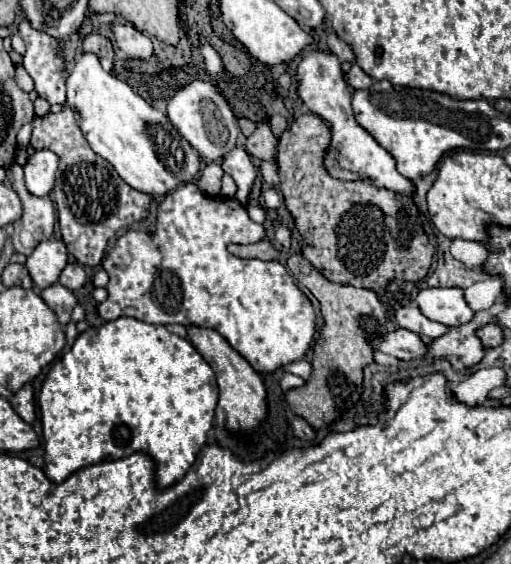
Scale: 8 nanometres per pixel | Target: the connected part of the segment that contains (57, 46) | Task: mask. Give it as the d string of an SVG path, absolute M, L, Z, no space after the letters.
M26 20L20 24L20 36L26 44L24 68L32 76L36 92L40 94L40 98L48 100L48 104L64 106L66 104L64 82L68 74L64 72L62 58L58 56L58 50L62 50L62 42L30 28Z

